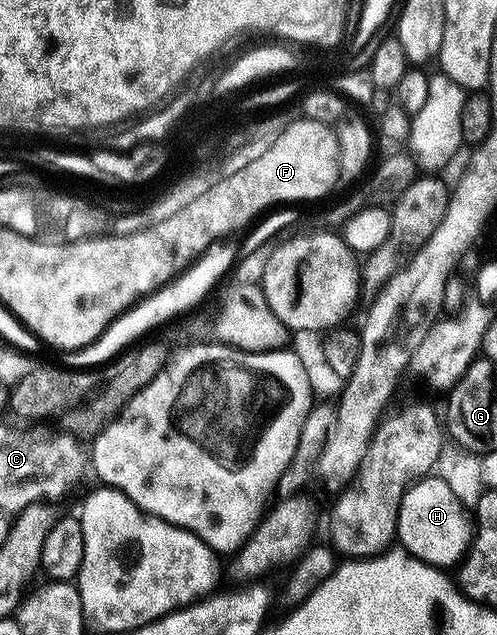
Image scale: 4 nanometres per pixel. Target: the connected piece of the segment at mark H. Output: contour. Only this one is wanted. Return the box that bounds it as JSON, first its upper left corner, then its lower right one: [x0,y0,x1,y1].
[397,474,473,570]

